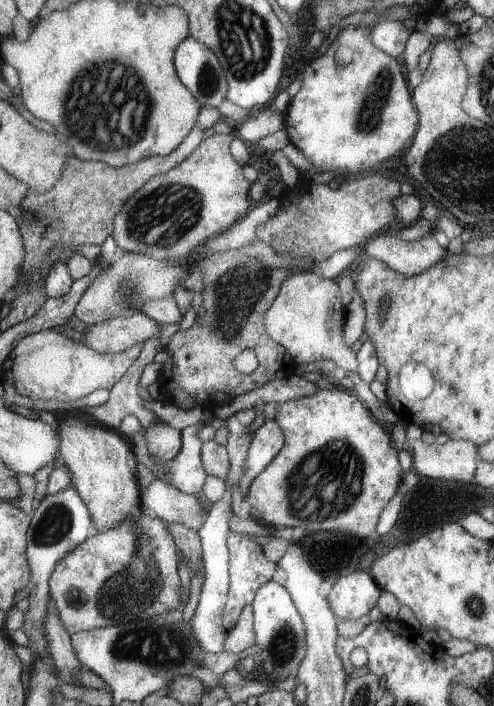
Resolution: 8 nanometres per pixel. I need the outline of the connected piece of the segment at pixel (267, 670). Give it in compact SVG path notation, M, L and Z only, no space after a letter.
M267 582L259 586L255 600L251 602L253 608L253 632L255 632L255 646L259 648L257 654L257 670L263 678L281 682L289 676L295 676L303 658L307 656L307 634L303 616L299 614L291 594L285 586L277 582Z

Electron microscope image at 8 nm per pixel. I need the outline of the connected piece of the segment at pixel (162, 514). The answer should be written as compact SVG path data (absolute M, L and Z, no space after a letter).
M153 480L147 488L141 488L141 512L157 516L163 522L185 526L193 532L199 532L201 526L207 522L209 508L201 504L199 496L189 496L173 486L165 484L163 480Z

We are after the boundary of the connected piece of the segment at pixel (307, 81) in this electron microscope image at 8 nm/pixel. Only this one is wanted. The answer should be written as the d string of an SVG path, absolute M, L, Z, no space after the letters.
M365 24L345 26L337 30L335 40L325 48L325 52L319 58L309 58L307 68L301 76L301 90L289 100L289 106L283 112L283 122L289 142L297 150L301 150L301 154L311 162L317 172L347 168L343 176L367 174L357 172L357 168L381 164L387 158L397 158L411 146L411 138L415 138L419 126L419 112L415 112L415 104L411 104L413 98L409 98L401 66L393 56L381 52L373 44L371 30Z

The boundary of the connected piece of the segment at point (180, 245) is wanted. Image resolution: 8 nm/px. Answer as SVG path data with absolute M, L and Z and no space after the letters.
M231 132L229 134L213 134L211 138L203 140L197 146L197 150L193 154L189 154L179 166L175 166L175 170L169 170L167 174L151 178L141 190L137 190L113 220L111 238L115 238L117 246L123 252L145 254L145 256L151 256L161 262L163 260L171 260L171 262L183 260L191 252L201 248L207 240L223 234L235 222L243 220L251 212L253 204L249 200L249 182L243 178L241 166L231 158L229 148L227 148L231 138L233 138Z

